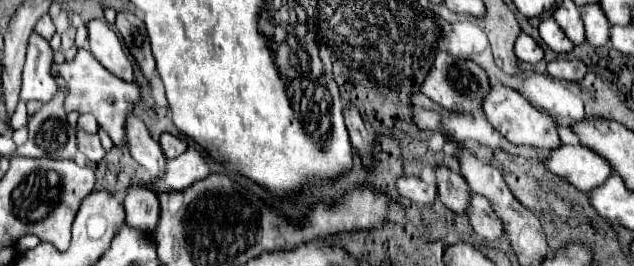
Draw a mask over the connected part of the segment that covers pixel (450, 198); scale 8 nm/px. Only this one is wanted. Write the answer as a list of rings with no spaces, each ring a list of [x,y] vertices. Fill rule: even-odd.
[[[438,165],[436,183],[438,183],[438,195],[440,195],[442,203],[448,209],[452,209],[454,213],[464,213],[470,189],[466,187],[466,181],[458,175],[458,171],[450,171],[450,169]]]

